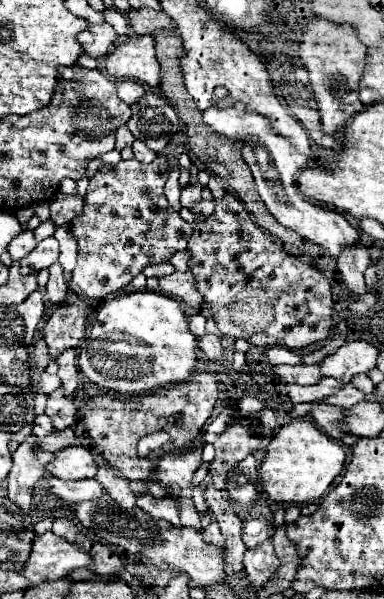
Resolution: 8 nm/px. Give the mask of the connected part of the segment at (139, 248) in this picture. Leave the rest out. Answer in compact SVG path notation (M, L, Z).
M157 157L153 163L143 165L135 159L119 161L113 169L99 169L95 177L89 179L89 189L85 193L85 209L79 217L69 223L71 233L79 243L79 259L69 281L69 289L87 299L103 299L107 293L115 293L129 285L135 275L139 275L147 265L169 261L171 255L187 247L193 227L181 219L179 211L171 209L163 193L169 175L169 163Z

